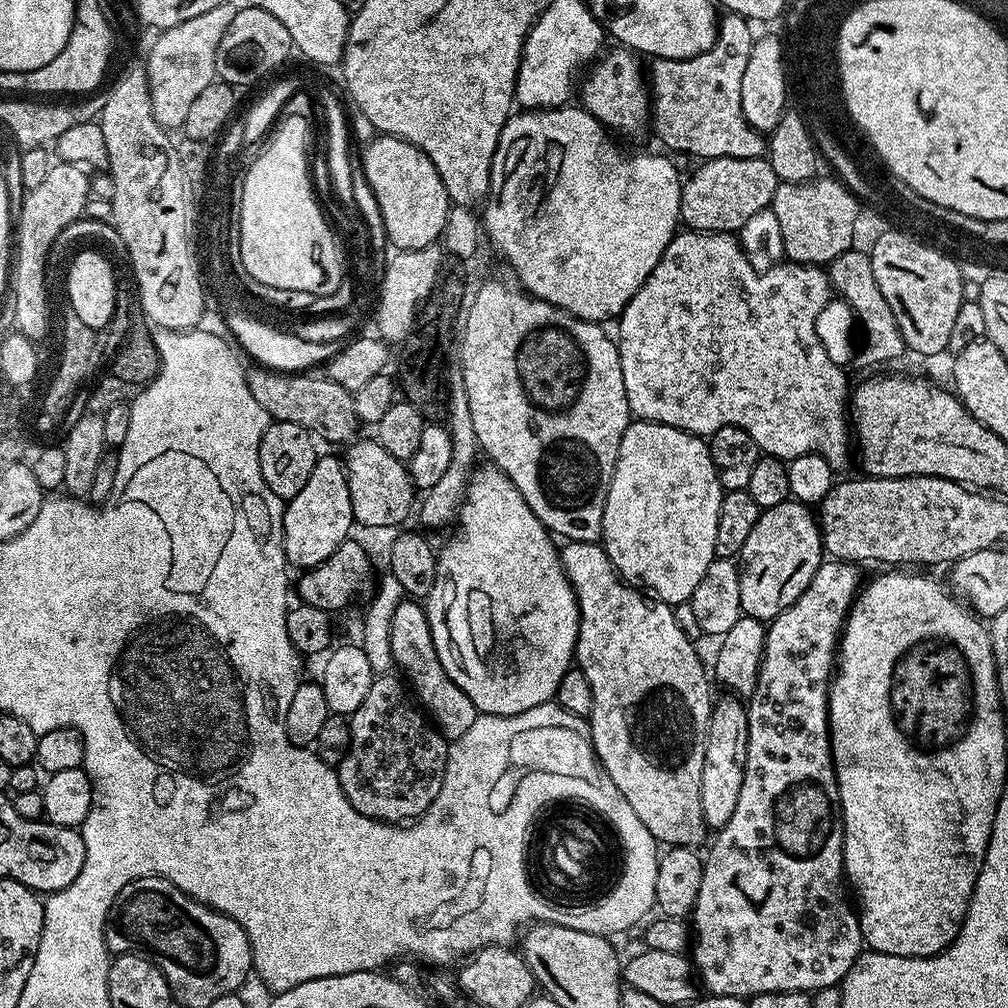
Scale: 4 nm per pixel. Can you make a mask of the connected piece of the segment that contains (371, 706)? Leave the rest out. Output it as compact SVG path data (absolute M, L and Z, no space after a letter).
M380 674L373 679L370 691L366 693L366 698L362 698L362 706L352 713L350 723L350 750L338 766L340 785L350 806L354 806L358 814L372 820L382 820L385 824L399 825L401 822L419 820L430 802L438 798L438 790L442 790L444 771L448 765L449 741L436 731L429 717L417 707L405 681L396 674Z

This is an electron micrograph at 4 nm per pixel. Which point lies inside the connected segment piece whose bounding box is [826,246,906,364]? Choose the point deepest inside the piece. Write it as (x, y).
(852, 274)

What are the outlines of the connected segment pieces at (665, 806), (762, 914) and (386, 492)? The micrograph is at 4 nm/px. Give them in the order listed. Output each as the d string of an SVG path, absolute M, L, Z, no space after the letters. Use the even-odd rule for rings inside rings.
M570 540L559 549L559 554L564 573L574 590L576 601L580 607L580 629L576 639L574 660L582 670L582 674L586 674L587 680L590 681L590 690L594 690L594 710L590 717L590 727L592 729L592 748L596 751L596 757L600 760L600 767L604 769L605 777L612 780L614 786L618 786L618 790L622 790L622 798L626 798L626 802L630 802L634 814L638 814L642 826L646 826L646 830L650 830L650 834L656 841L664 846L695 849L700 846L698 844L702 843L704 839L707 841L710 836L708 823L702 818L700 787L702 786L702 766L704 765L704 751L706 750L706 738L708 737L708 723L712 717L714 695L712 696L711 690L708 689L708 680L710 684L709 673L708 676L704 673L704 664L700 661L695 646L692 645L695 644L693 637L686 635L682 626L678 626L678 618L673 605L657 600L651 594L645 594L639 587L633 586L622 579L620 573L612 567L603 543Z
M825 559L821 563L820 569L814 574L814 578L810 578L810 586L806 586L806 590L802 590L802 594L798 594L798 602L794 602L786 610L782 610L782 614L778 614L767 625L768 633L766 634L766 642L764 643L764 657L762 658L762 666L758 674L758 686L754 690L754 694L747 701L748 709L748 749L746 750L746 770L742 778L742 791L738 794L738 806L734 806L734 814L730 818L730 822L726 822L726 826L719 829L715 833L714 839L711 841L712 849L709 850L708 856L703 857L704 869L702 870L702 886L698 886L698 902L692 908L690 917L690 928L694 933L694 939L690 944L690 959L694 965L695 971L698 973L698 980L701 985L708 987L707 991L713 996L738 996L741 998L751 998L762 994L763 992L806 992L809 994L816 993L820 988L834 988L843 981L846 973L852 969L854 962L862 955L862 949L865 947L864 936L860 933L860 917L854 911L853 901L850 899L849 889L846 887L846 877L844 874L844 823L840 817L840 795L838 794L838 782L836 781L836 768L832 765L832 737L828 734L828 689L832 683L834 669L838 659L838 645L840 643L840 633L844 630L844 622L848 619L848 611L852 608L852 601L856 599L861 587L860 581L861 569L855 564L850 564L846 560Z
M356 438L347 445L346 471L350 486L350 506L352 519L364 528L392 528L400 524L408 515L413 515L414 489L412 478L408 475L405 461L394 458L374 438L360 440Z

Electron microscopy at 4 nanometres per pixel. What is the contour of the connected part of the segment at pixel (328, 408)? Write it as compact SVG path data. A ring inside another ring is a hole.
M263 366L254 367L246 374L250 394L273 421L294 422L312 433L313 437L341 446L347 445L357 435L356 428L360 423L354 413L352 393L338 383L327 376L320 378L304 372L283 373Z

